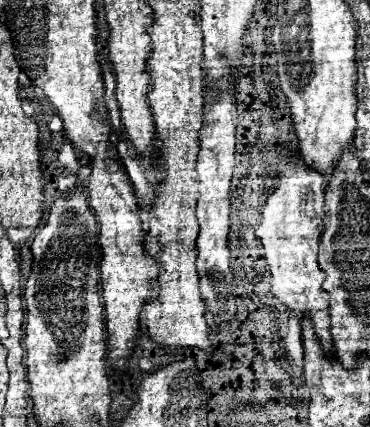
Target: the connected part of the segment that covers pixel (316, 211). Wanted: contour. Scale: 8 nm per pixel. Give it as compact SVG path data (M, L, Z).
M284 152L280 156L280 164L278 164L280 176L278 176L278 188L276 192L268 198L264 212L262 212L262 222L256 230L258 238L262 240L264 246L264 258L268 264L268 270L272 274L270 280L270 292L284 304L286 310L294 312L294 316L302 322L304 318L308 318L314 324L314 332L322 344L322 350L328 358L334 356L334 348L332 348L332 336L330 336L330 316L328 316L328 294L322 290L322 280L324 280L324 272L318 268L318 240L322 234L322 220L324 220L324 192L322 192L322 184L324 184L324 176L310 170L308 166L304 166L302 160L296 160L296 164L292 164L292 160L288 158L288 152Z

